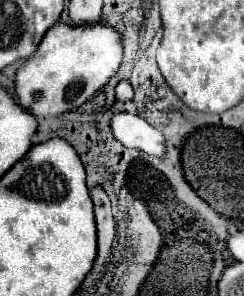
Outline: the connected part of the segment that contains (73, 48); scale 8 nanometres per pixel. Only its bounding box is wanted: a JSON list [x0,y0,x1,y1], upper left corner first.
[17,22,123,116]

